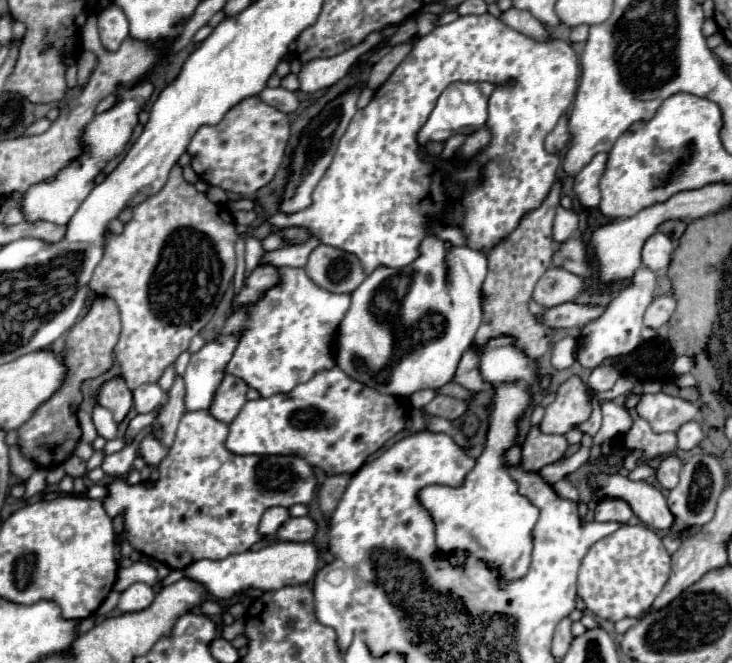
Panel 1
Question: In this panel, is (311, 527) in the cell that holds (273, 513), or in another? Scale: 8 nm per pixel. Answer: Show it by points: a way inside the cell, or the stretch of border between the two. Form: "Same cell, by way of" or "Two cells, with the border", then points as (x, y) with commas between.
Two cells, with the border (272, 540), (278, 535), (278, 530), (280, 530), (280, 528), (291, 517)

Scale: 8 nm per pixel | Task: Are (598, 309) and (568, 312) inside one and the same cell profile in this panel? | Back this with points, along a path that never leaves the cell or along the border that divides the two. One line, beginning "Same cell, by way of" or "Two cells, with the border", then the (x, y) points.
Same cell, by way of (583, 313)

